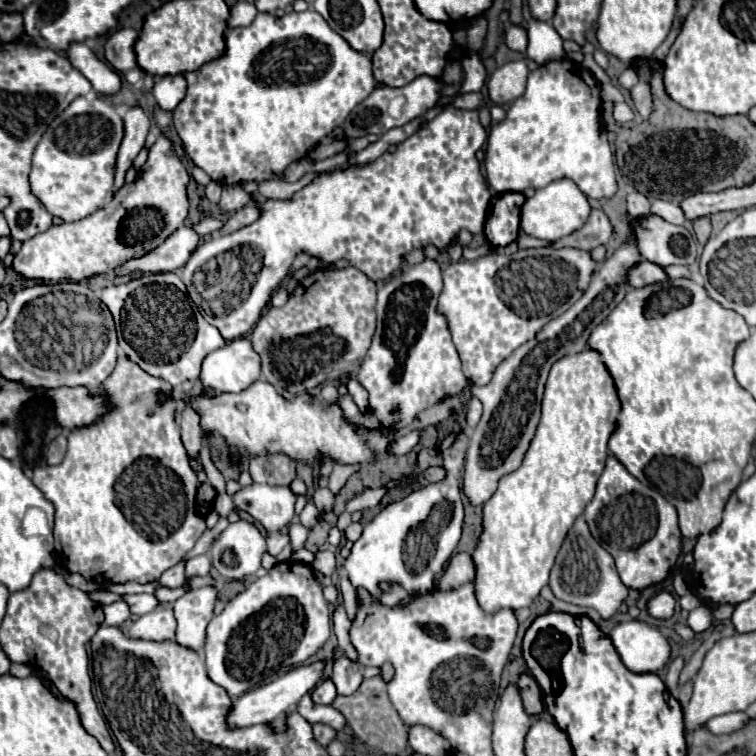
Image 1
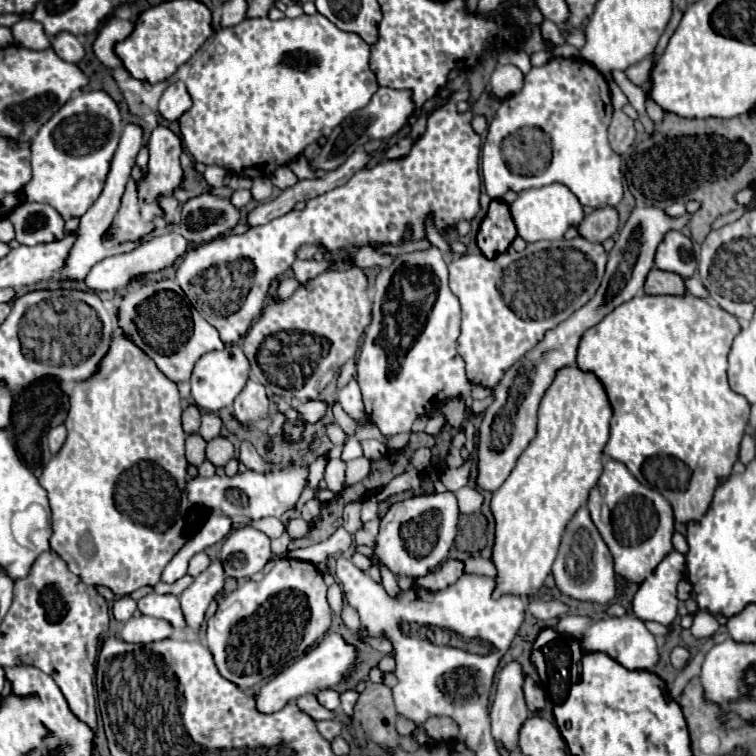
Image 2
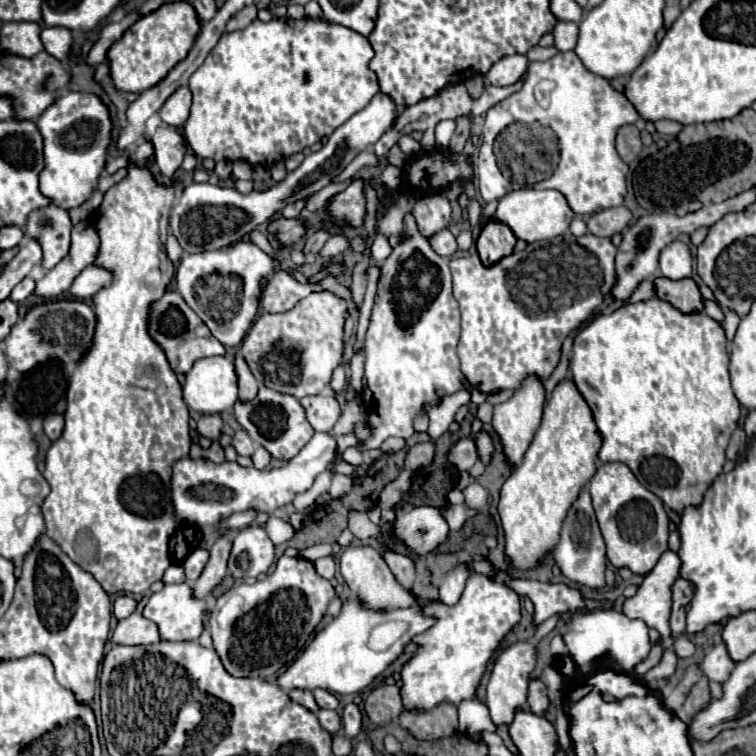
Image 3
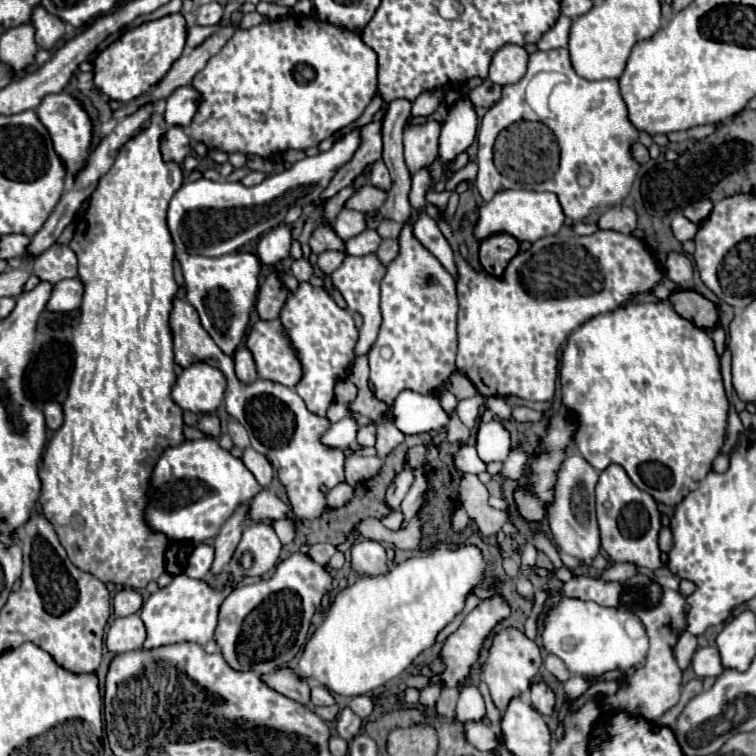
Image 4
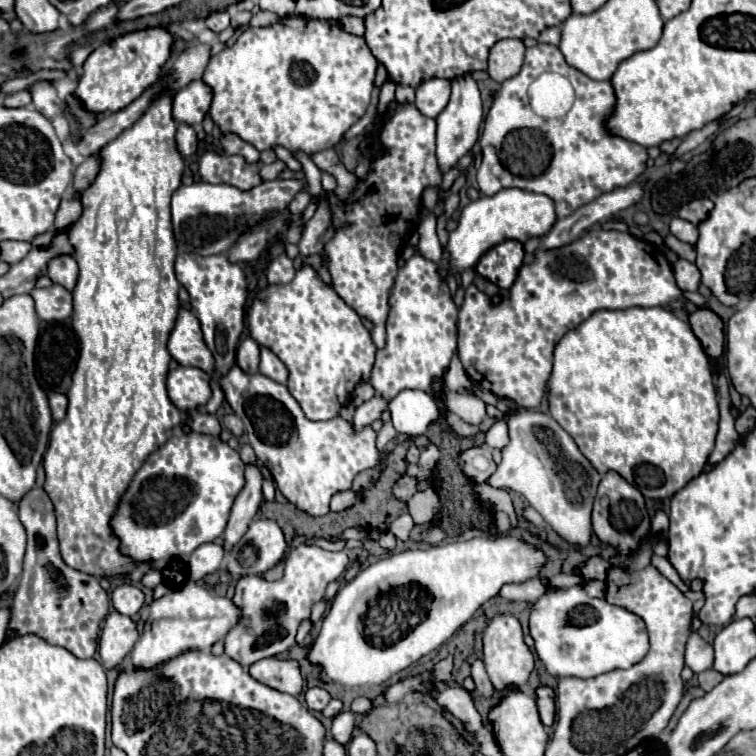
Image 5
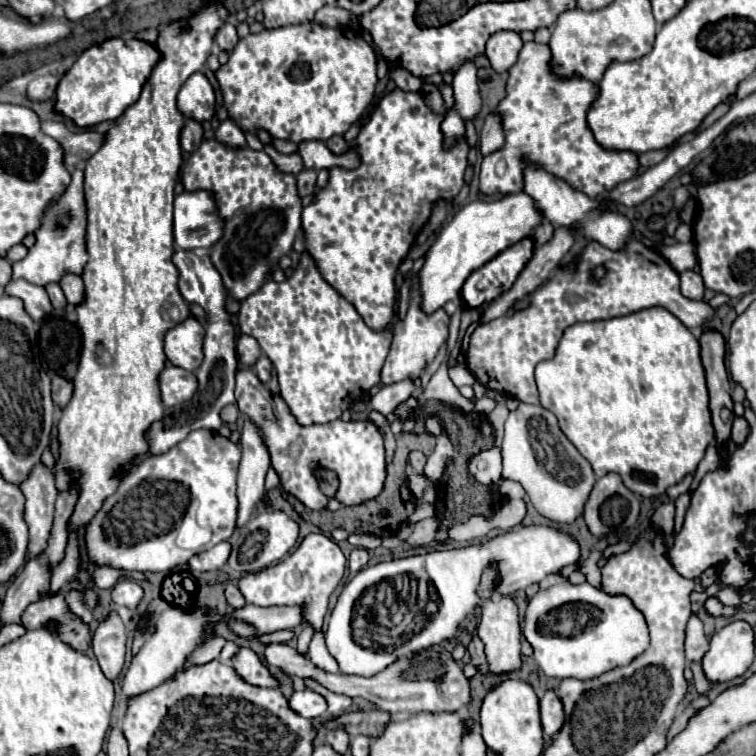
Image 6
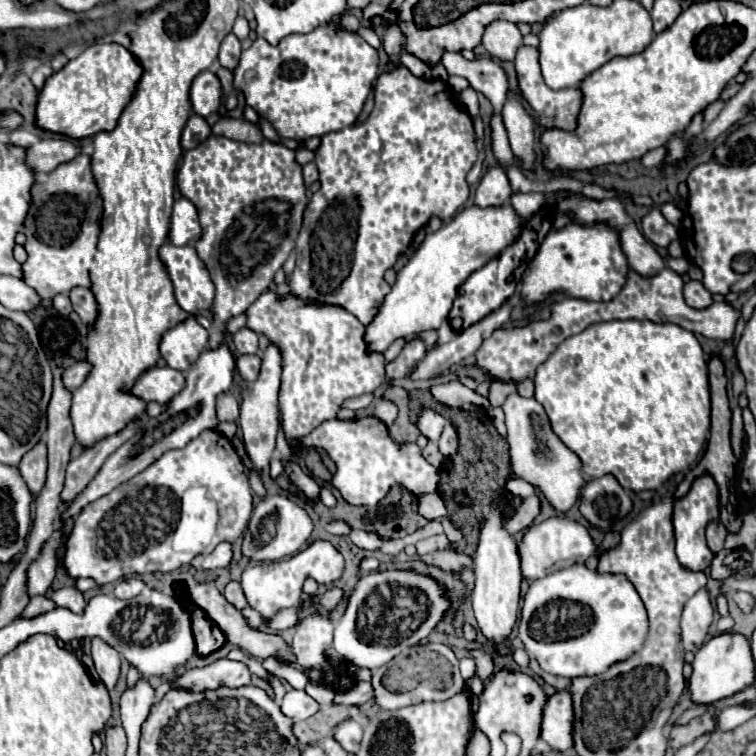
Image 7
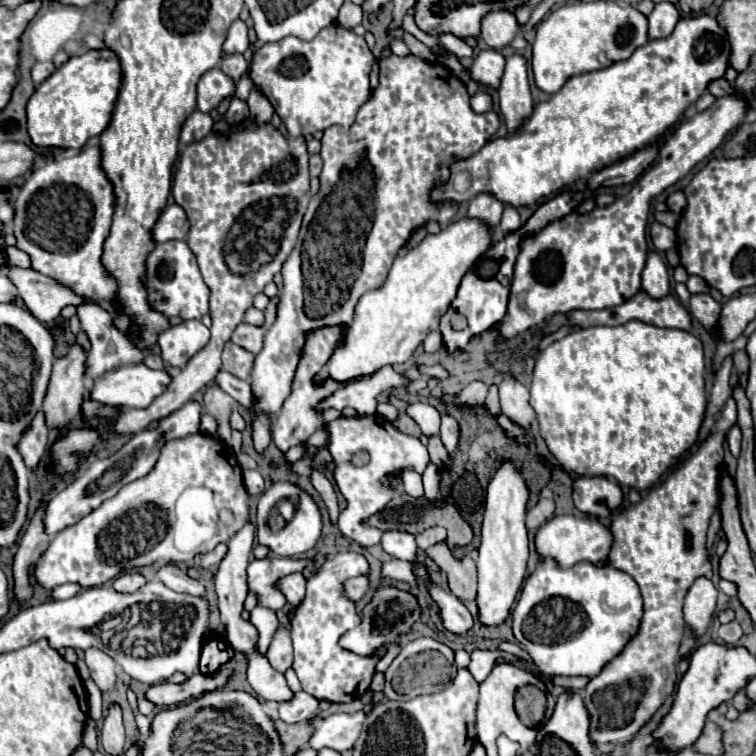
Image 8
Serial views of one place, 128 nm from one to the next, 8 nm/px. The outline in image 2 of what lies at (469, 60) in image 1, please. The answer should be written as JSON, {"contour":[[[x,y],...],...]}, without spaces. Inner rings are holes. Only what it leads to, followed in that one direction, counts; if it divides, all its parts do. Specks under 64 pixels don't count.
{"contour":[[[458,90],[452,92],[450,98],[436,108],[428,116],[426,132],[414,142],[408,156],[398,160],[386,160],[382,158],[372,168],[358,170],[346,184],[320,194],[306,202],[304,210],[290,210],[284,216],[278,216],[270,220],[264,226],[248,228],[248,232],[240,236],[224,236],[214,238],[212,242],[206,242],[204,246],[190,248],[186,256],[182,258],[182,264],[176,270],[176,280],[182,286],[184,294],[192,302],[192,306],[202,314],[204,320],[208,320],[218,332],[224,344],[240,344],[240,340],[246,336],[250,324],[254,318],[260,316],[264,308],[264,300],[268,296],[272,280],[278,278],[278,274],[284,274],[292,262],[296,260],[296,252],[300,246],[306,244],[318,244],[324,250],[336,254],[344,248],[364,248],[364,246],[402,246],[402,236],[406,230],[412,232],[410,240],[420,240],[426,236],[426,220],[432,216],[436,230],[454,228],[460,220],[474,220],[480,212],[480,148],[482,140],[472,130],[472,110],[460,114],[456,110],[456,102],[468,100],[470,90]]]}

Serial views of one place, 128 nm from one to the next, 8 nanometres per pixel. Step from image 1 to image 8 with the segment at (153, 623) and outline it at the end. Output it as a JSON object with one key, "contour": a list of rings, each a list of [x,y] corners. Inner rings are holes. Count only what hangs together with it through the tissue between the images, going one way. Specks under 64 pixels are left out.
{"contour":[[[88,648],[84,660],[86,660],[86,664],[90,668],[90,676],[98,684],[98,688],[112,690],[114,682],[116,682],[116,662],[112,658],[108,658],[108,654],[104,654],[102,650],[96,650],[96,648]]]}

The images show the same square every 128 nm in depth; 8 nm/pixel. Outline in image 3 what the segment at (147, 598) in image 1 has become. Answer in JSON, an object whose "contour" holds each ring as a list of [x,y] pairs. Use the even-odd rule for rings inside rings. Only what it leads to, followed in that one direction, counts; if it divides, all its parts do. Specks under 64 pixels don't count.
{"contour":[[[166,584],[160,592],[152,594],[144,606],[144,618],[158,624],[162,640],[198,640],[202,632],[202,614],[206,602],[192,596],[192,588],[184,584]]]}

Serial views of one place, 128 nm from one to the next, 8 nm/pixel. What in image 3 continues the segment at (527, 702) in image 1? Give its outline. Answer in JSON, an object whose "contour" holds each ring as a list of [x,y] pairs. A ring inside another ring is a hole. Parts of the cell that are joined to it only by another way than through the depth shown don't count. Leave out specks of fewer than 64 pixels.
{"contour":[[[530,680],[528,684],[528,706],[534,714],[544,714],[544,710],[548,708],[546,686],[540,680]]]}

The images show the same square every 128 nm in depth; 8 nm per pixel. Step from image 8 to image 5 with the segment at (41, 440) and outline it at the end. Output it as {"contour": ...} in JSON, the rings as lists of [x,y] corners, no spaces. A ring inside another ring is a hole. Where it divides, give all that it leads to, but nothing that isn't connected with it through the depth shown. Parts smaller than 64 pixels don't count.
{"contour":[[[32,488],[18,506],[18,516],[28,534],[24,572],[10,604],[8,628],[16,636],[36,634],[48,644],[62,646],[76,658],[94,658],[98,650],[100,624],[108,616],[108,594],[100,582],[84,572],[72,570],[62,558],[56,538],[54,506],[42,488]]]}

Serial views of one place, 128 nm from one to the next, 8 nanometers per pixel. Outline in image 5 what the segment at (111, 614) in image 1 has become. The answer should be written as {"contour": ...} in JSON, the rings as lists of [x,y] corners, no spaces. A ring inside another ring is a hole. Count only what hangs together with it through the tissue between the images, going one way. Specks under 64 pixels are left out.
{"contour":[[[122,584],[122,586],[114,588],[112,604],[120,614],[134,616],[144,604],[144,594],[142,594],[140,588],[136,588],[132,584]]]}

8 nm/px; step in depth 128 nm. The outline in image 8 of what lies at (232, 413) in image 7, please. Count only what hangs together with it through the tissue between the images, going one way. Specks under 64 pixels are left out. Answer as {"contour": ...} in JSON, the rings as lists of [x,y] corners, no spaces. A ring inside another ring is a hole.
{"contour":[[[210,386],[204,394],[204,406],[206,406],[208,414],[214,416],[216,422],[218,422],[218,434],[216,436],[220,440],[228,442],[230,440],[228,420],[230,420],[230,414],[232,414],[234,406],[236,406],[236,400],[232,396],[224,394],[224,390],[220,390],[218,386]]]}

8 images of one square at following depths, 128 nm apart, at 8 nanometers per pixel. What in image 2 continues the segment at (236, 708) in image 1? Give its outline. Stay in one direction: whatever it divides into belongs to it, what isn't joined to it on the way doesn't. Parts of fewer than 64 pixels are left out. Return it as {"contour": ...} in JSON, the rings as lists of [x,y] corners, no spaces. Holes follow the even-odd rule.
{"contour":[[[326,634],[314,650],[306,652],[306,656],[302,656],[290,668],[284,668],[280,673],[275,674],[266,686],[262,686],[256,692],[254,696],[256,710],[260,710],[262,714],[272,714],[272,712],[282,710],[288,702],[296,700],[298,696],[318,692],[324,688],[334,688],[346,676],[346,672],[352,672],[354,660],[356,660],[354,646],[348,646],[340,634]]]}

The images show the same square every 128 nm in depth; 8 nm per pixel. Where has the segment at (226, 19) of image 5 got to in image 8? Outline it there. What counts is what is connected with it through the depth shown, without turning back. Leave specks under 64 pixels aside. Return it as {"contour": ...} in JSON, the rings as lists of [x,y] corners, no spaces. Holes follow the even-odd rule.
{"contour":[[[222,54],[222,72],[224,74],[228,74],[236,84],[238,84],[238,80],[246,74],[246,70],[248,70],[248,62],[244,60],[244,56],[242,54]]]}

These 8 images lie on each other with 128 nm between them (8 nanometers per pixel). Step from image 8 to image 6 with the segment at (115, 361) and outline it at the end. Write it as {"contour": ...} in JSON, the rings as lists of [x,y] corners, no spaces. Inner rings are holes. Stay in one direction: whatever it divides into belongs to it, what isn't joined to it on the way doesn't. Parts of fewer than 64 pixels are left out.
{"contour":[[[64,274],[64,278],[60,280],[60,286],[64,290],[64,296],[70,304],[80,304],[84,300],[84,282],[78,274]],[[54,376],[52,378],[52,400],[56,408],[62,410],[70,398],[72,398],[72,382],[62,376]]]}

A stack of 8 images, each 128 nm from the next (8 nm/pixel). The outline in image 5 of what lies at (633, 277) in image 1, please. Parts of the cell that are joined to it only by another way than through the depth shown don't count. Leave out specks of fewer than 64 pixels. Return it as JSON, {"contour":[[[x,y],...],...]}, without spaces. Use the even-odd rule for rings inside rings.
{"contour":[[[698,308],[688,316],[688,322],[694,330],[694,334],[698,336],[698,340],[702,342],[706,354],[712,360],[712,366],[716,368],[716,362],[722,356],[724,350],[724,322],[722,318],[712,312],[710,308]]]}

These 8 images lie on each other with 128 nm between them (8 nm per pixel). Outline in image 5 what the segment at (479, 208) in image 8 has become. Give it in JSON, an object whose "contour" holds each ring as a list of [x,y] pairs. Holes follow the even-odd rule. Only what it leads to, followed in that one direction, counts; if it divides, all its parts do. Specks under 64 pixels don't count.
{"contour":[[[538,44],[534,48],[528,48],[520,74],[516,74],[514,78],[508,78],[502,84],[498,98],[494,100],[494,104],[484,120],[484,134],[480,136],[482,166],[478,168],[478,174],[476,174],[480,192],[486,196],[492,196],[502,188],[512,188],[512,186],[530,190],[530,192],[540,192],[554,200],[558,218],[564,218],[564,216],[572,214],[574,210],[578,210],[580,206],[592,202],[594,198],[598,198],[604,192],[612,192],[614,188],[620,188],[620,186],[630,186],[644,172],[648,154],[646,154],[644,146],[640,146],[636,142],[628,142],[624,138],[612,138],[612,134],[608,134],[608,130],[604,130],[604,122],[608,120],[608,114],[612,114],[612,106],[616,106],[616,94],[612,90],[612,84],[590,80],[576,68],[568,66],[564,56],[560,54],[558,46]],[[542,72],[558,72],[558,74],[566,76],[574,86],[576,98],[564,118],[544,120],[536,114],[528,114],[528,112],[532,112],[532,108],[528,104],[528,94],[526,94],[528,86]]]}

